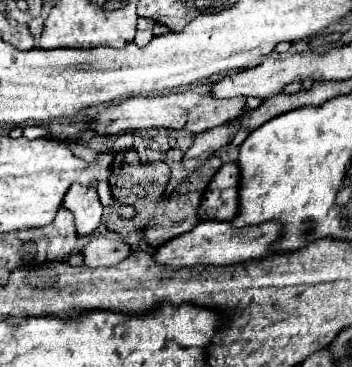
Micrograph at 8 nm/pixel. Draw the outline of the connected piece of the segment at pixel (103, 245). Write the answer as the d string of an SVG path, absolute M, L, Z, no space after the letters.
M95 237L91 239L83 249L83 263L87 267L111 267L129 257L131 249L121 239L107 239L107 237Z

